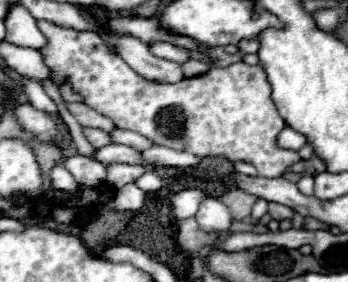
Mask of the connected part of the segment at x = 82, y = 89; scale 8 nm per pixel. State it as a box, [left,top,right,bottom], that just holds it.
[37,20,301,178]

